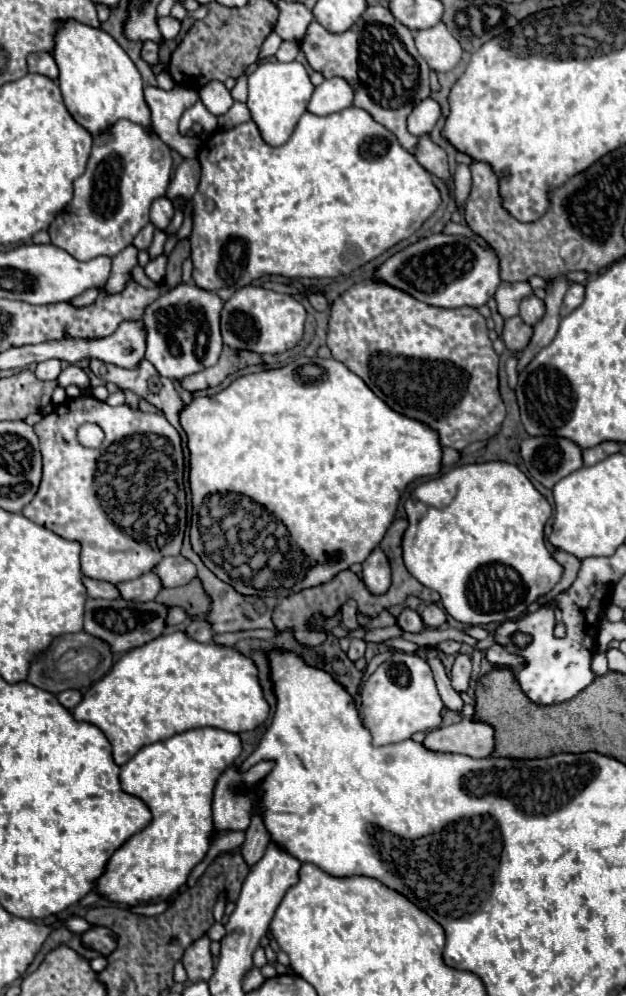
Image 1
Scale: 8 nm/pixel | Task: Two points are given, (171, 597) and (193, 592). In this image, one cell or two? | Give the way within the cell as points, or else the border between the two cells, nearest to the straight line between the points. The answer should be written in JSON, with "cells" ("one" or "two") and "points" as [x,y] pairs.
{"cells":"one","points":[[182,597]]}

